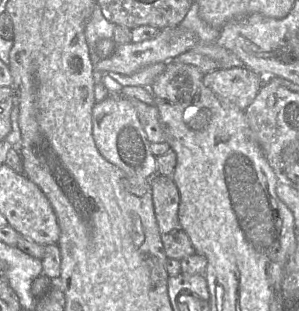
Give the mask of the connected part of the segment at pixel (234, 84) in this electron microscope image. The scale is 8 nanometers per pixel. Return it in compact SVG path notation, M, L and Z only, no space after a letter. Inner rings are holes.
M246 66L218 68L203 74L202 81L218 98L243 111L252 103L263 83L260 75Z

